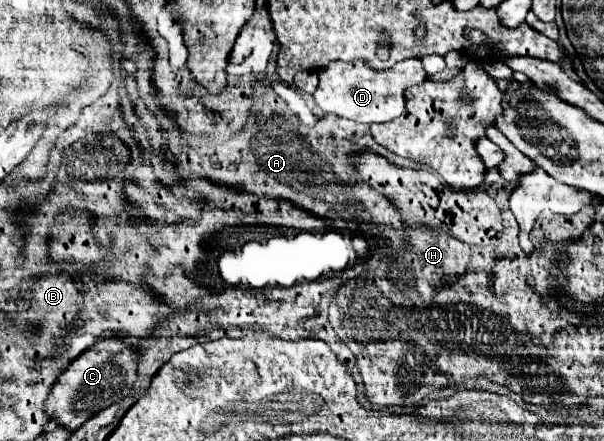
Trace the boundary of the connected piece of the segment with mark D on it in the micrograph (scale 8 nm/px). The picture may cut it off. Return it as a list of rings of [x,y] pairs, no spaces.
[[[416,58],[398,62],[394,68],[388,70],[372,70],[360,60],[356,62],[332,62],[318,70],[320,84],[314,92],[316,104],[324,112],[332,112],[342,118],[350,118],[364,124],[382,124],[398,118],[406,110],[406,98],[404,90],[408,86],[416,86],[428,80],[426,70],[422,68],[422,62]]]

